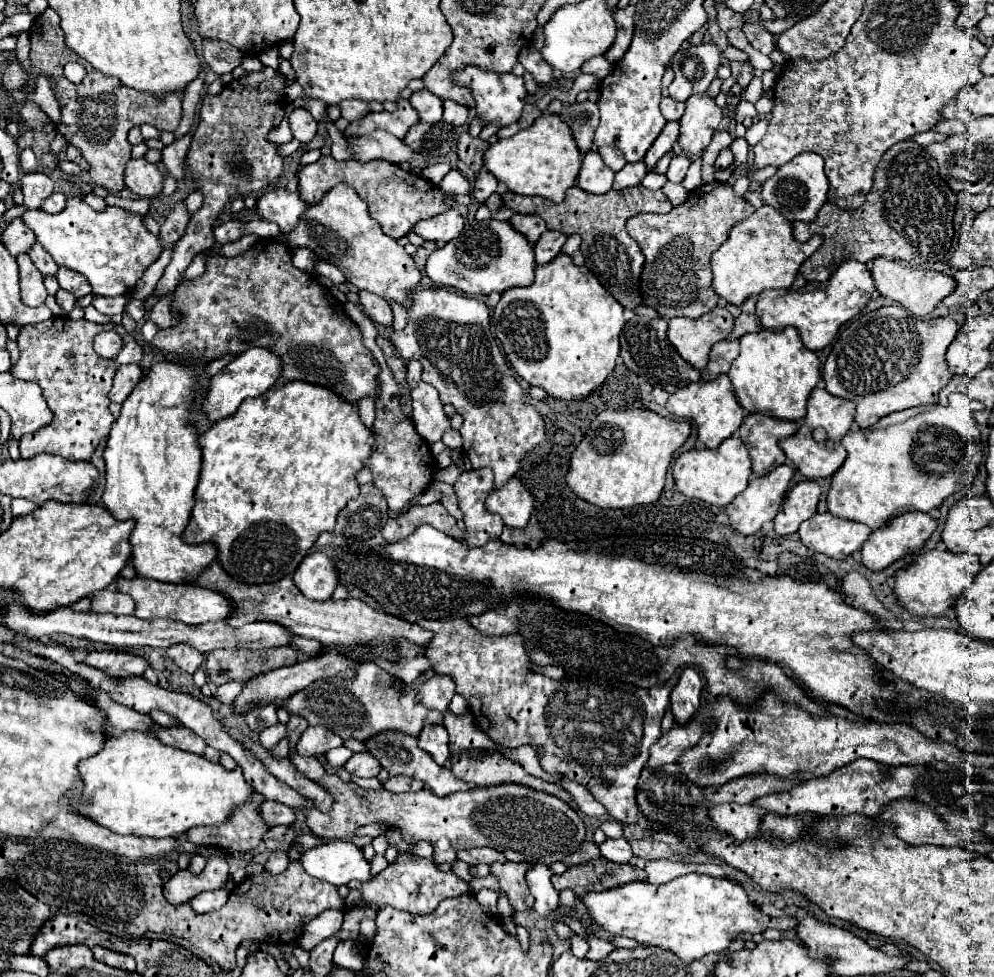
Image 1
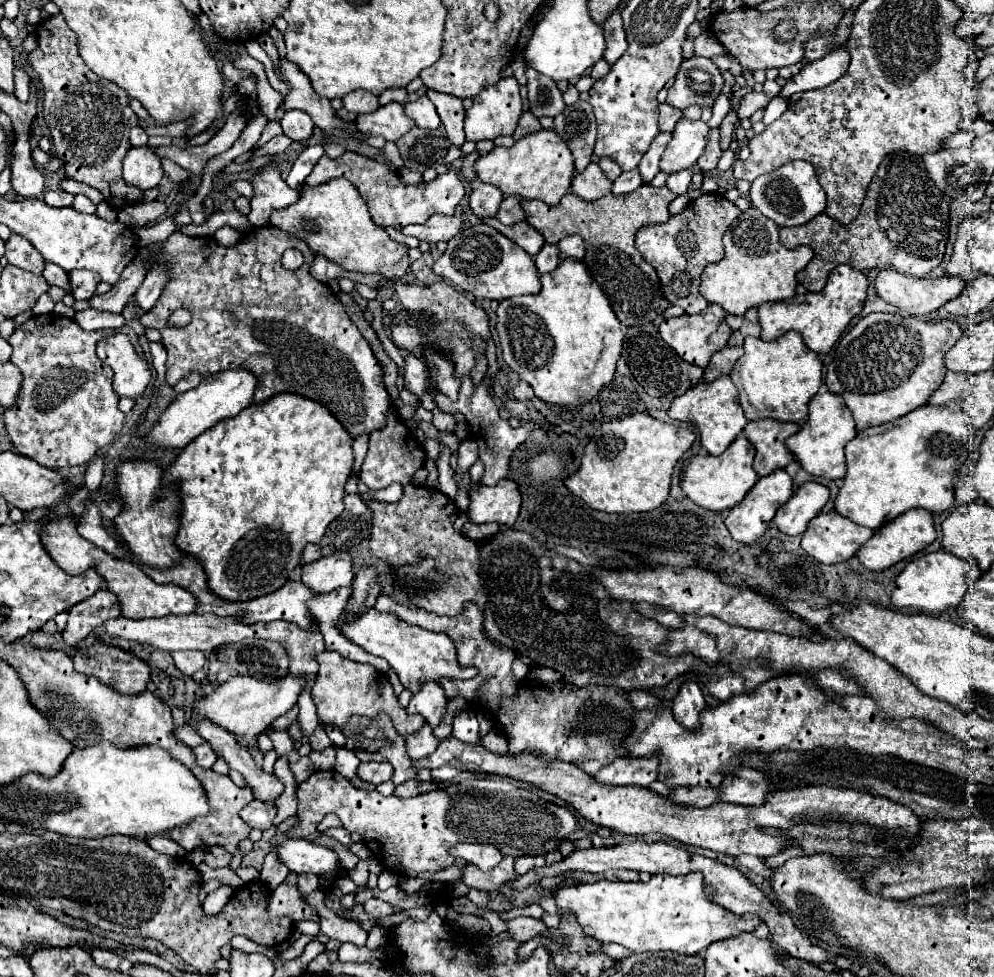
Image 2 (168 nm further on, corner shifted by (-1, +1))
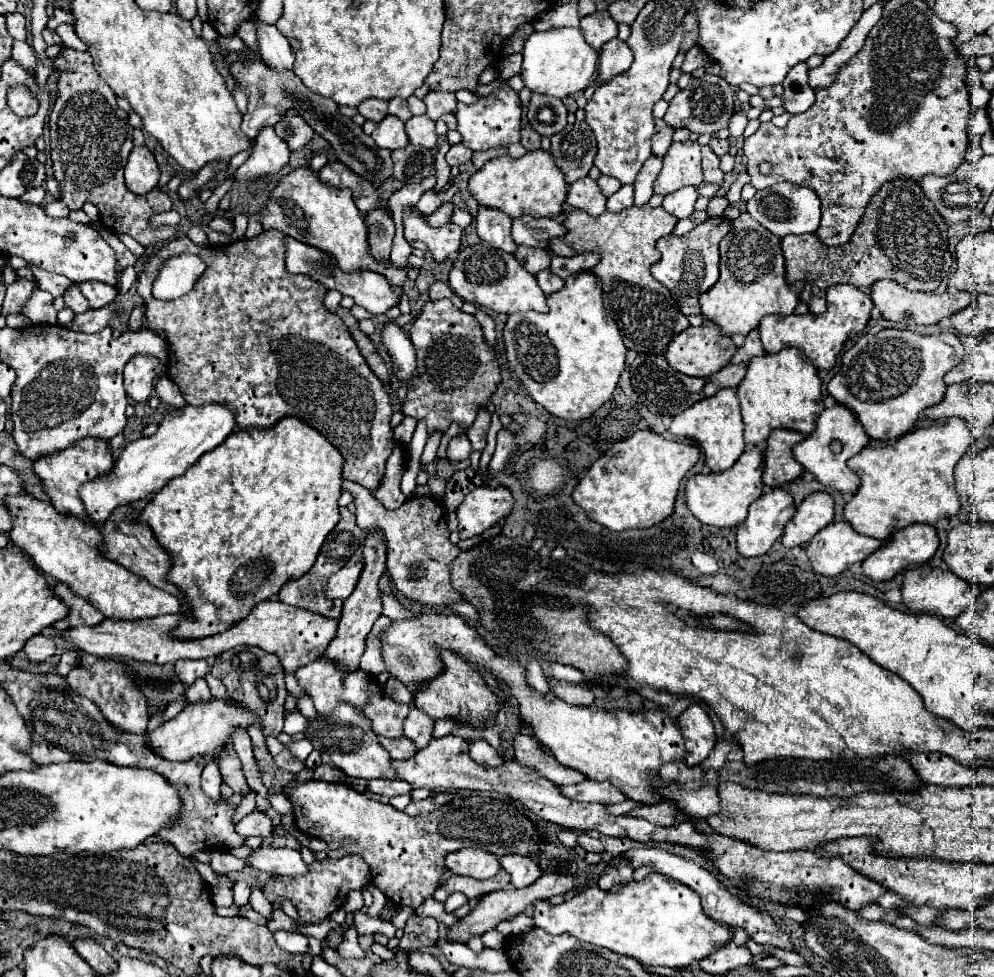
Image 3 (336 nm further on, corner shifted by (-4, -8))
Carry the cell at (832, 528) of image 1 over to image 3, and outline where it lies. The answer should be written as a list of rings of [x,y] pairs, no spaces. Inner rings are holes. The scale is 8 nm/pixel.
[[[846,521],[830,523],[816,533],[808,543],[808,559],[820,575],[836,577],[852,563],[862,563],[872,555],[882,541],[856,533]]]

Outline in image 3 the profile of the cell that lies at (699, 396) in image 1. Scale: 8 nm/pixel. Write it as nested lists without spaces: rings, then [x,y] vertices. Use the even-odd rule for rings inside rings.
[[[722,389],[714,397],[704,397],[698,403],[694,403],[690,409],[678,413],[670,423],[670,433],[680,437],[690,437],[706,453],[706,465],[712,471],[724,471],[736,463],[736,459],[742,455],[746,441],[744,441],[744,423],[740,415],[740,403],[736,397],[736,389]]]

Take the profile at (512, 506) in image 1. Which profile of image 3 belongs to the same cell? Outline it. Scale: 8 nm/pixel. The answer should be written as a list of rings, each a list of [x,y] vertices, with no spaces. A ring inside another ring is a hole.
[[[486,485],[472,489],[466,499],[458,505],[458,531],[460,539],[470,539],[482,535],[496,523],[502,523],[514,507],[514,497],[510,489],[496,487],[490,489]]]

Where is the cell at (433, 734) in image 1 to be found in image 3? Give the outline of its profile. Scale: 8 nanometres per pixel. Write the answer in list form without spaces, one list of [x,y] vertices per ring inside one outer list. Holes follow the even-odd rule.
[[[380,737],[380,743],[388,749],[392,759],[410,759],[414,757],[414,753],[418,753],[418,747],[408,737],[398,737],[398,739]]]

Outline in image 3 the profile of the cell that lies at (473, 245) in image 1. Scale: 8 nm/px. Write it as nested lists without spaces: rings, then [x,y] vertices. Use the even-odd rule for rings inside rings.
[[[480,241],[476,245],[466,245],[458,251],[458,257],[454,259],[454,265],[448,275],[452,291],[462,297],[464,301],[470,301],[480,307],[488,307],[496,313],[518,313],[518,311],[548,311],[546,295],[542,293],[540,285],[536,283],[536,277],[526,273],[522,265],[518,265],[518,259],[512,253],[504,253],[500,249],[490,247],[488,243]]]

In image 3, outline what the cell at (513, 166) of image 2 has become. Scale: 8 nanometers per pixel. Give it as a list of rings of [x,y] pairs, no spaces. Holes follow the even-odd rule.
[[[544,149],[528,151],[518,159],[504,155],[484,163],[482,169],[478,169],[470,177],[468,189],[480,205],[496,207],[506,215],[510,215],[512,219],[522,215],[554,217],[562,211],[568,193],[568,185],[562,177],[562,171],[558,169],[558,165],[554,165],[554,157],[550,157],[550,151]]]

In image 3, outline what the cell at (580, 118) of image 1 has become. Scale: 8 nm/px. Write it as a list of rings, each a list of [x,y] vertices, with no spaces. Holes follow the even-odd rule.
[[[586,123],[566,125],[562,133],[556,133],[552,139],[550,153],[556,159],[556,165],[562,169],[568,183],[586,177],[596,157],[594,131]]]

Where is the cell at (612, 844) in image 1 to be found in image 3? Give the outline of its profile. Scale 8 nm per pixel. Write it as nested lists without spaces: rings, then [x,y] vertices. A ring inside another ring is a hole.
[[[580,833],[578,835],[578,845],[584,847],[586,851],[592,851],[592,853],[602,853],[602,843],[598,839],[592,839],[590,835],[586,833]]]

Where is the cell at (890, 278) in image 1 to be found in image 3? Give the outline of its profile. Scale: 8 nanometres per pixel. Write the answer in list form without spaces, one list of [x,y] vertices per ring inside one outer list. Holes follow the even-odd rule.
[[[876,281],[870,287],[870,299],[882,311],[882,317],[888,321],[932,325],[970,305],[976,299],[976,295],[966,291],[956,291],[956,289],[948,289],[944,293],[924,293],[924,291],[910,291],[906,287],[900,287],[896,281]]]

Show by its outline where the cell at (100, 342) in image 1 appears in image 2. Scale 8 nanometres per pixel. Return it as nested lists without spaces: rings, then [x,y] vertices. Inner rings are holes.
[[[115,334],[97,344],[97,356],[115,372],[113,388],[119,396],[137,398],[151,384],[151,370],[143,354],[137,354],[127,336]]]

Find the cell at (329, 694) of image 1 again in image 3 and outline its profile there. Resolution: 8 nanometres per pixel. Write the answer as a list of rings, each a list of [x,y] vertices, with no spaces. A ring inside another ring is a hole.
[[[316,659],[310,665],[304,665],[302,669],[298,669],[296,679],[302,685],[302,689],[312,697],[318,715],[328,715],[340,703],[350,703],[362,715],[366,715],[371,723],[374,723],[374,729],[378,731],[379,736],[402,737],[404,735],[402,733],[402,721],[408,715],[408,705],[398,705],[396,701],[392,701],[386,695],[384,687],[380,683],[376,683],[376,679],[372,675],[364,673],[362,669],[346,673],[338,665],[334,665],[334,661],[330,661],[330,659]]]

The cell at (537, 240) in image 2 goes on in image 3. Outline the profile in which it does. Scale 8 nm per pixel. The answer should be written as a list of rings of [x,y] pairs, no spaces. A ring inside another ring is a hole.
[[[518,245],[514,255],[524,265],[524,269],[532,275],[550,267],[550,253],[544,251],[544,249],[532,249],[532,247],[526,247],[526,245]]]

